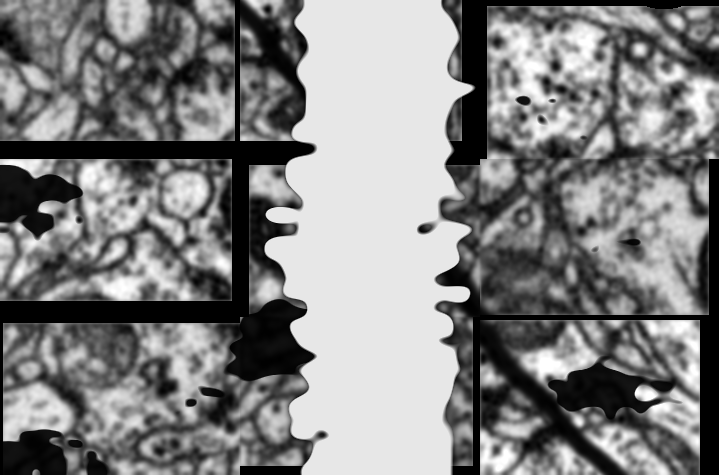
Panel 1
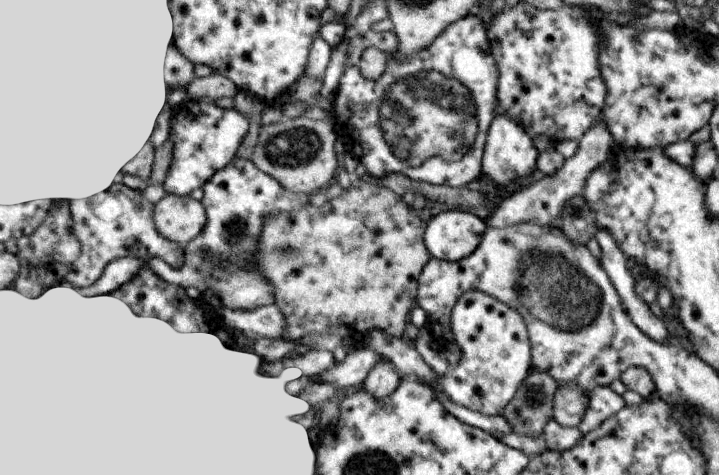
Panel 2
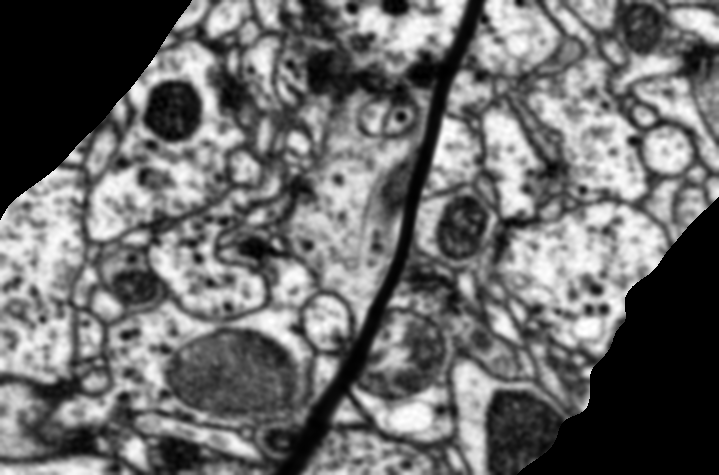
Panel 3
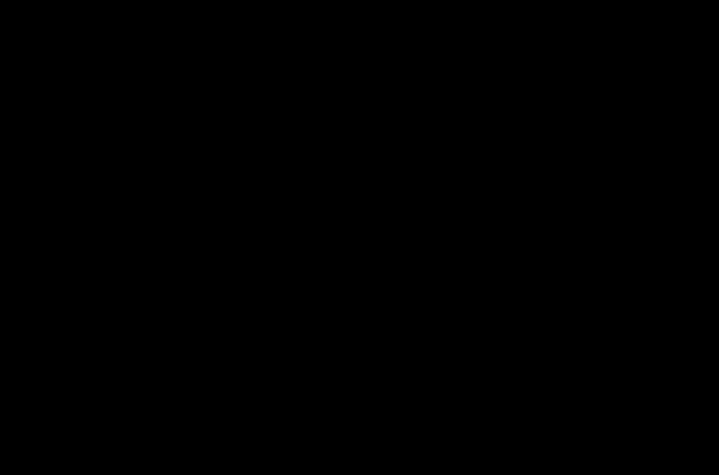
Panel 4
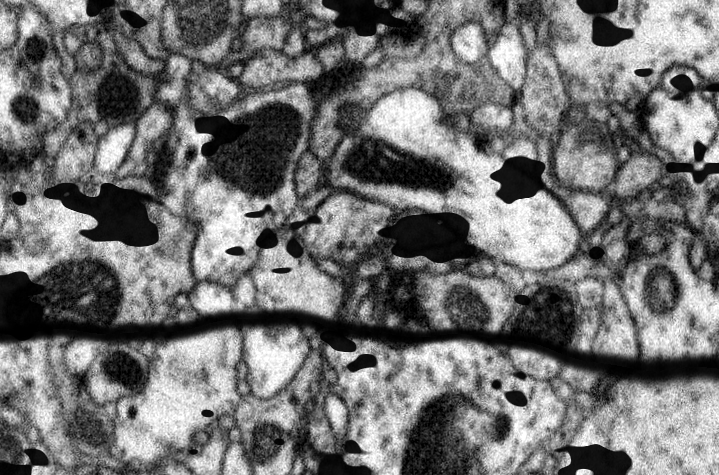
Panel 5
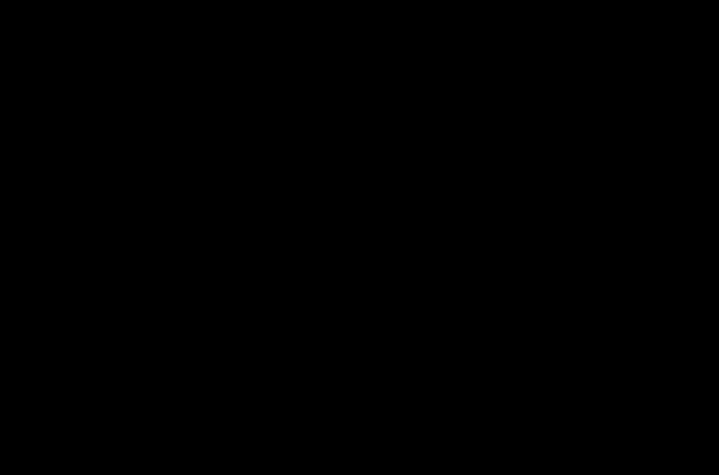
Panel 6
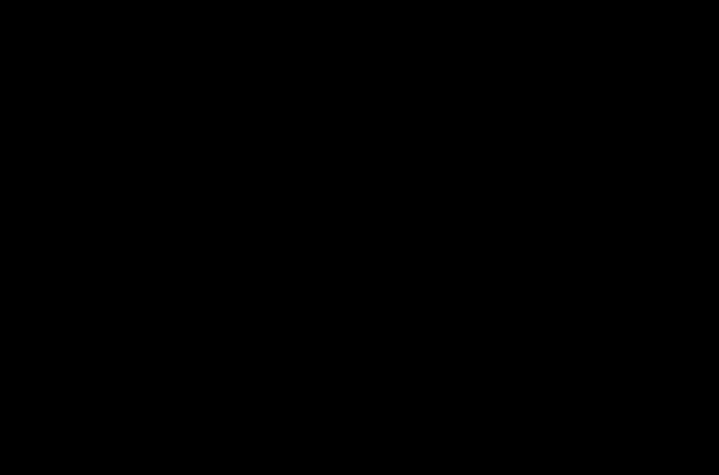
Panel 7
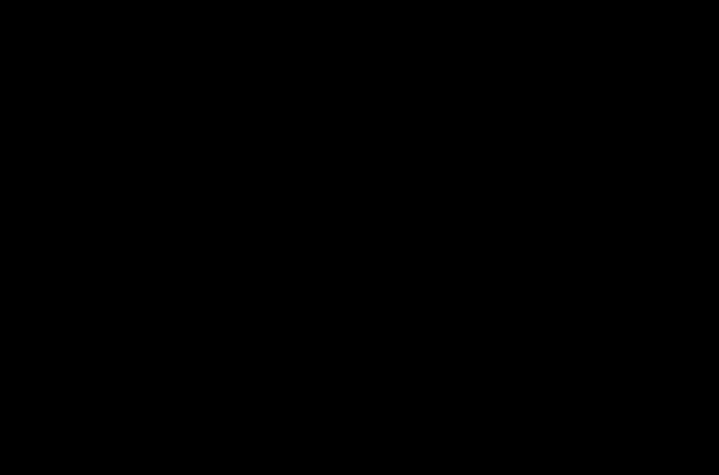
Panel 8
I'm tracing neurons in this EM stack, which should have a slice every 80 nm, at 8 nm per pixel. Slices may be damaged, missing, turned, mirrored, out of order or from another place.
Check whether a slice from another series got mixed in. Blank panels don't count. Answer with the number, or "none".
5

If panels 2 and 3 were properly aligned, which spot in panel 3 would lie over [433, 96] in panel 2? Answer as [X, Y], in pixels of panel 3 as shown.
[410, 371]

